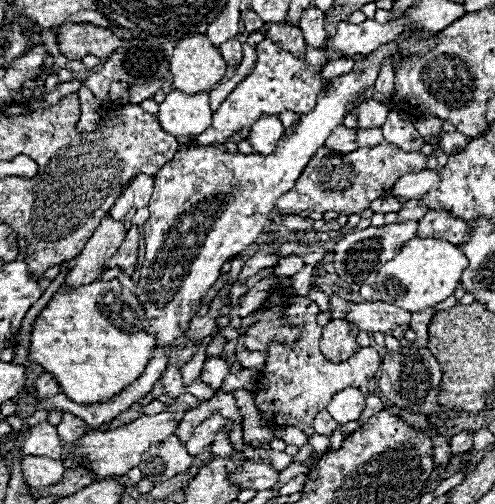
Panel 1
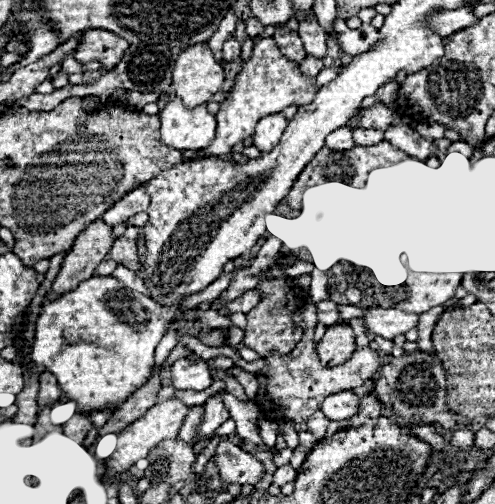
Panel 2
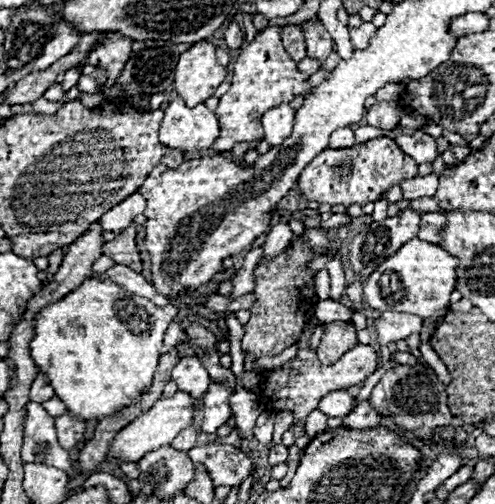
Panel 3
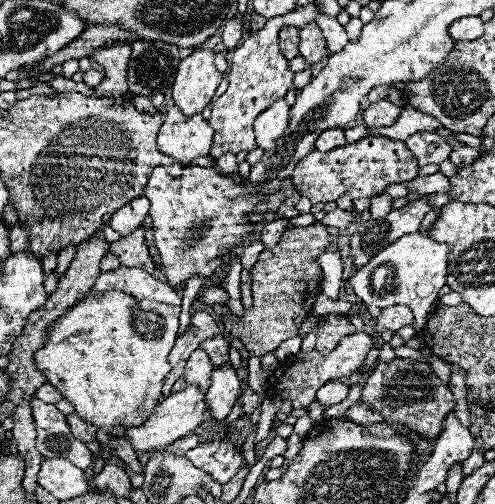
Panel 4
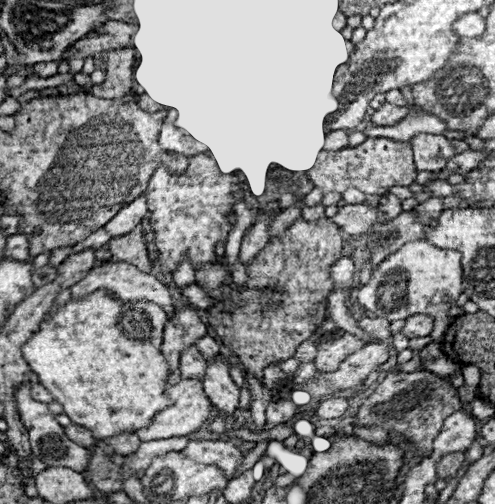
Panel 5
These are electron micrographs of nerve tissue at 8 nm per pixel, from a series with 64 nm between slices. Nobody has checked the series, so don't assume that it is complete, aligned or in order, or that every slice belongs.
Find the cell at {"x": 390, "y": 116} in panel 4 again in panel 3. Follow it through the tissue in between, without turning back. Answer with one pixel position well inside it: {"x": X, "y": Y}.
{"x": 385, "y": 114}

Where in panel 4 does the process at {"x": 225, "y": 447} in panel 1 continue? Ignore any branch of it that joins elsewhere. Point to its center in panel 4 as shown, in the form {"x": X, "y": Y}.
{"x": 224, "y": 462}

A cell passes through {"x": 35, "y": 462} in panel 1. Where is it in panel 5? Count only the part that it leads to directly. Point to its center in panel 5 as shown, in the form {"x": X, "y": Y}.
{"x": 59, "y": 485}

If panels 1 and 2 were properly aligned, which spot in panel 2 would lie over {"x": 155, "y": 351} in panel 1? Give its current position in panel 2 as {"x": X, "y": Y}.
{"x": 159, "y": 341}

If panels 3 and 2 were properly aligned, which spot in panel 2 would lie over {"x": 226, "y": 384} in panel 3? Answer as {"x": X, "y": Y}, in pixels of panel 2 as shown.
{"x": 226, "y": 383}

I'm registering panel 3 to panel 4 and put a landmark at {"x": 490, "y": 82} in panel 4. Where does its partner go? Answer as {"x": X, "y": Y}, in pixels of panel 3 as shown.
{"x": 494, "y": 79}

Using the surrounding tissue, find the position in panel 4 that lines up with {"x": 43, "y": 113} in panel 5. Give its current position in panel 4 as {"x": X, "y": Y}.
{"x": 39, "y": 104}

